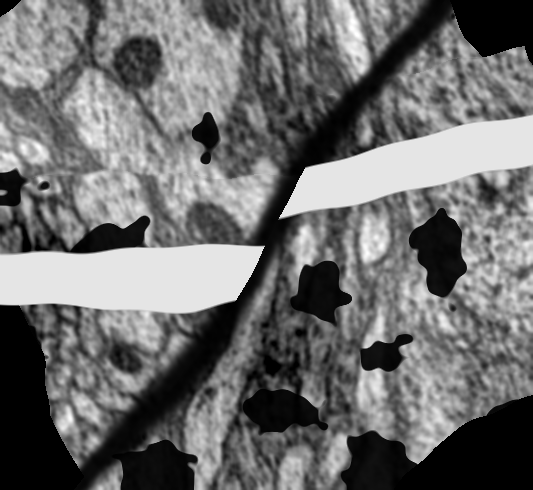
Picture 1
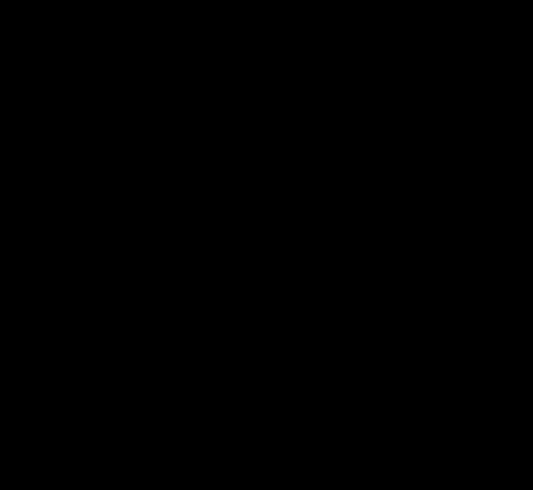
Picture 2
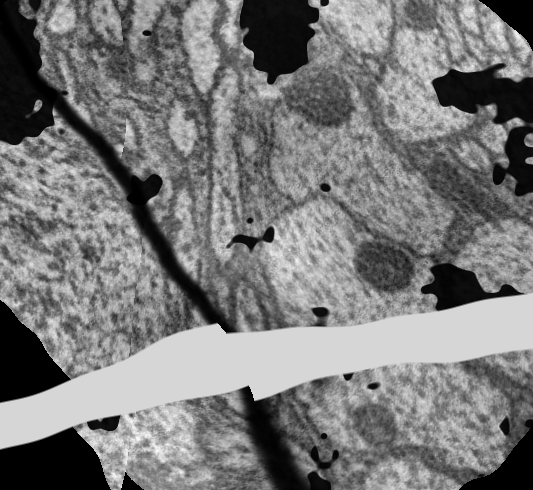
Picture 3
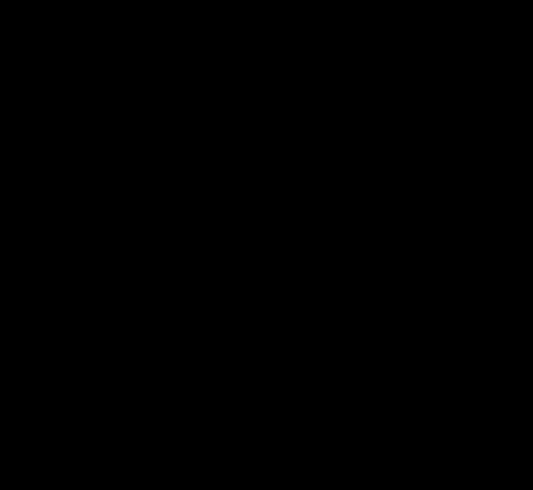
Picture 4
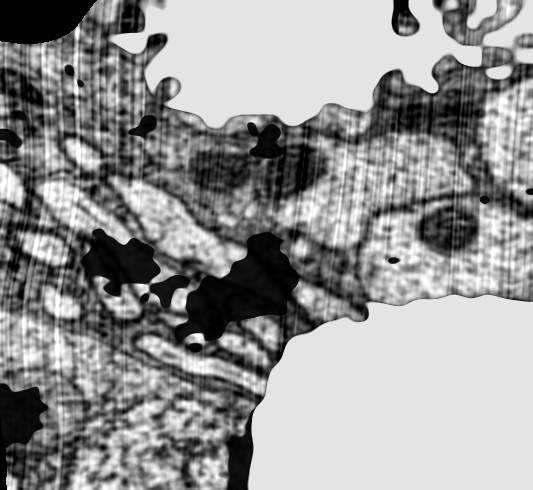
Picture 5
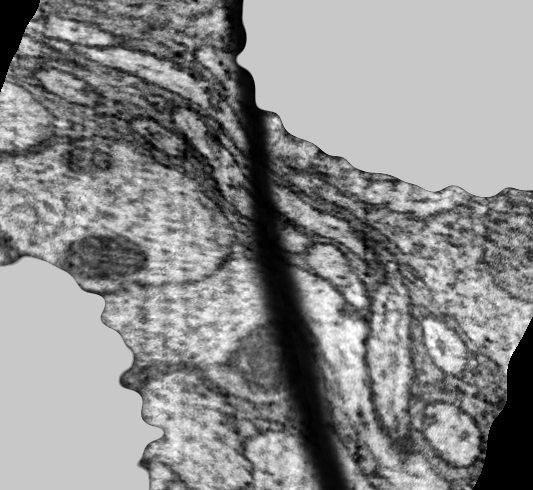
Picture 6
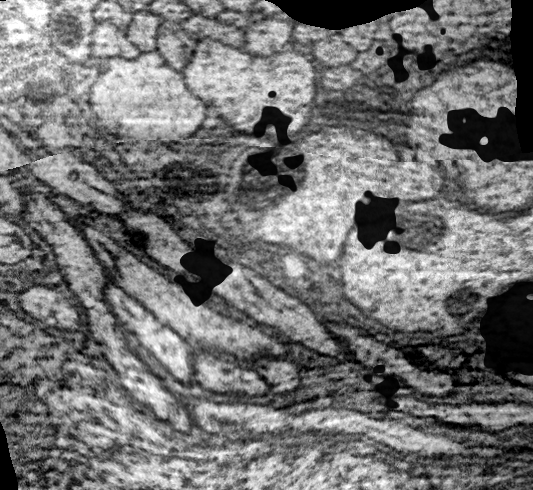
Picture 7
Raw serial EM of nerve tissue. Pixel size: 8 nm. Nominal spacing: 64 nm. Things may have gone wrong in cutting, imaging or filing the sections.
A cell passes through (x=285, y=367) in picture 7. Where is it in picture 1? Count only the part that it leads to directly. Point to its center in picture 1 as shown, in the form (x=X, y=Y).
(x=304, y=250)

